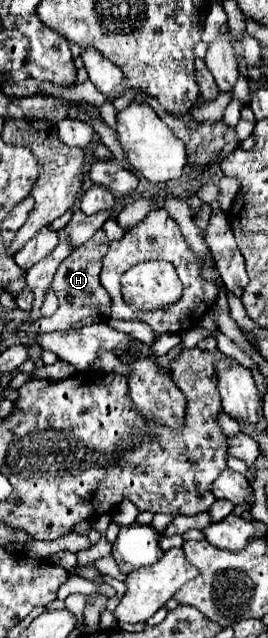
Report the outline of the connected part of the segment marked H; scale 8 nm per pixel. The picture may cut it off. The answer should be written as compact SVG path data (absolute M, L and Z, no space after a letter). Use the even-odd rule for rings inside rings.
M97 230L91 236L91 240L87 240L87 244L79 246L79 250L75 248L59 264L59 268L55 272L55 278L53 278L53 284L51 284L53 290L57 292L57 298L59 298L57 312L49 318L39 318L31 324L23 322L19 326L19 330L43 334L43 332L55 332L55 330L71 330L71 328L79 328L79 326L93 324L93 322L107 322L109 316L111 316L111 298L99 281L101 260L107 254L107 248L109 248L109 240L107 240L103 230Z

